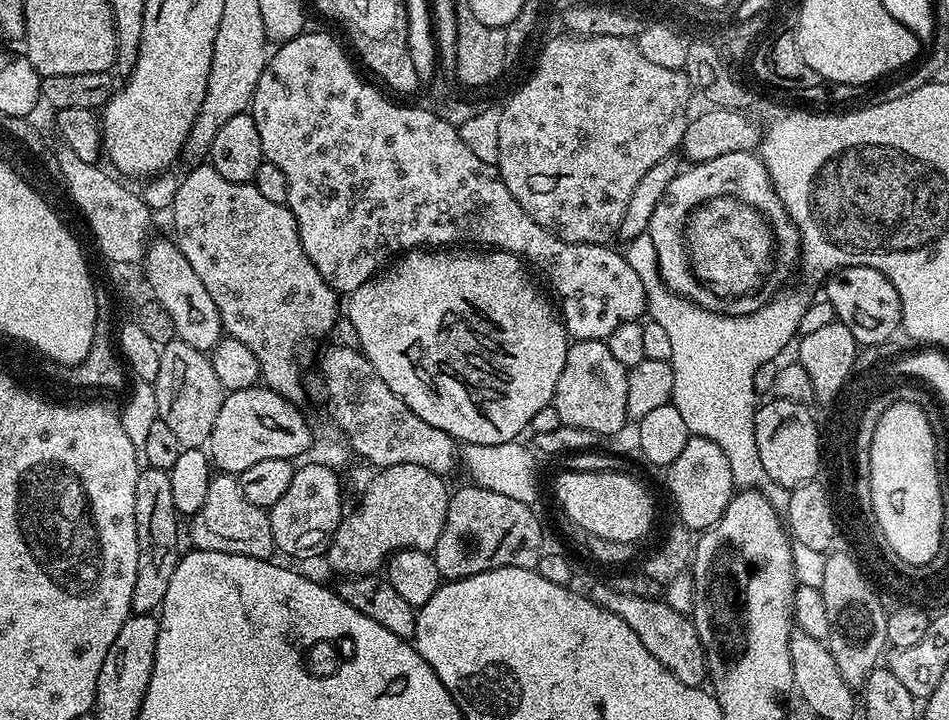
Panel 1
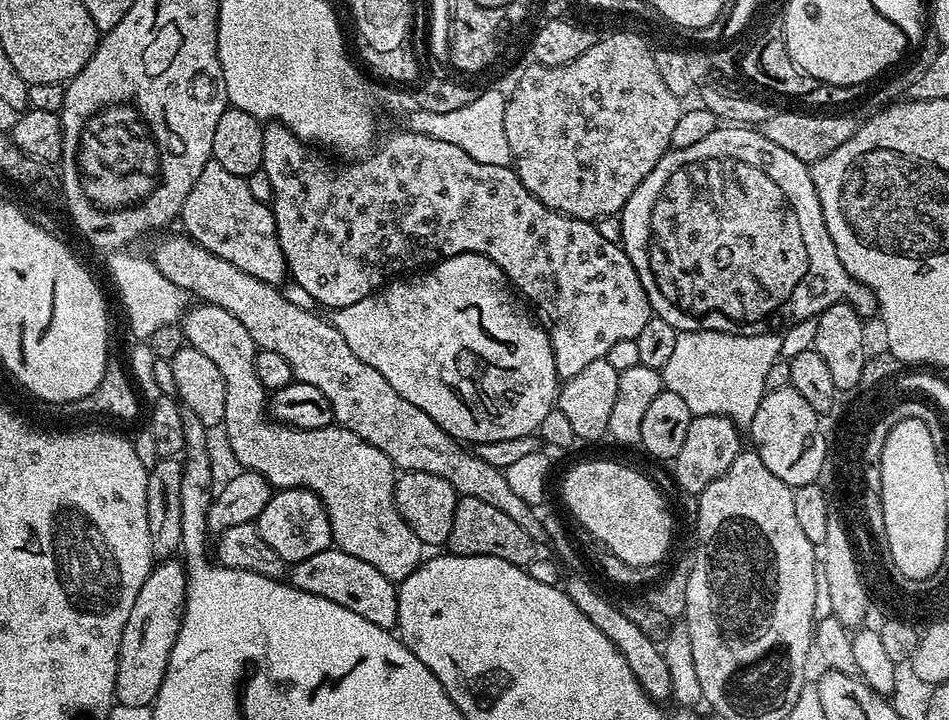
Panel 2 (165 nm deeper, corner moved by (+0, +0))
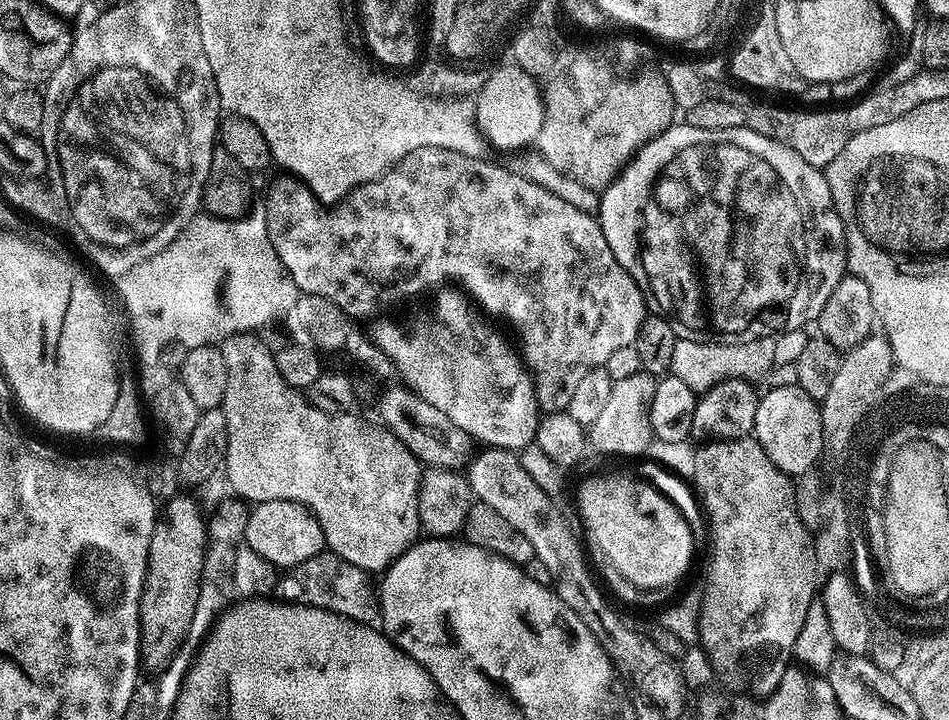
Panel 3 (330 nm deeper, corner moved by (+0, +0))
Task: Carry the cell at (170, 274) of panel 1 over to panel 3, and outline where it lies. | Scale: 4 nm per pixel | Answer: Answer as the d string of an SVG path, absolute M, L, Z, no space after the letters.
M252 332L236 333L219 345L222 358L226 358L226 394L222 405L226 414L226 454L222 465L222 476L228 479L229 486L236 491L233 493L245 502L261 504L271 500L289 500L307 508L318 522L318 526L322 528L327 551L346 558L346 562L354 562L354 566L369 574L383 573L389 564L393 564L411 544L416 543L422 532L418 518L418 494L422 475L420 461L414 458L414 454L410 454L410 450L406 450L406 446L402 446L402 442L398 442L398 438L394 438L394 434L389 428L385 428L383 423L371 424L370 421L363 420L360 414L351 412L326 414L326 410L318 410L318 406L314 406L301 389L290 386L286 378L278 374L273 349L271 347L268 349L258 337L260 336Z

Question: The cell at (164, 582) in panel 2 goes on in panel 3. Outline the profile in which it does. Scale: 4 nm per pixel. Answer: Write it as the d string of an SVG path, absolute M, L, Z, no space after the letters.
M172 494L167 497L166 503L163 505L162 515L156 521L156 528L152 532L150 538L150 548L148 550L148 569L146 570L146 578L144 579L144 589L140 595L140 658L145 669L156 668L155 670L163 669L167 664L168 659L180 649L180 643L184 641L186 630L190 630L190 618L194 618L194 606L198 602L198 586L202 582L202 562L204 561L204 547L208 541L208 526L206 523L205 513L200 513L200 508L188 496L178 496Z

